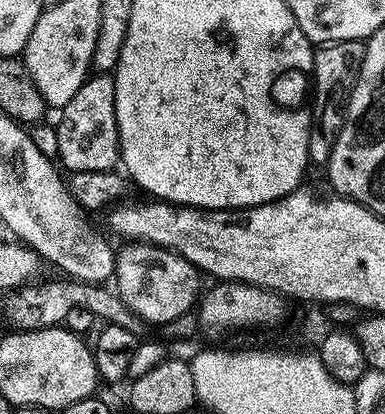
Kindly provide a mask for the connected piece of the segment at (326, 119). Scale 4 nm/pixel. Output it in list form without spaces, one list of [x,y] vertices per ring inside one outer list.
[[[333,41],[320,44],[315,49],[315,67],[313,70],[315,109],[310,110],[313,124],[309,131],[309,155],[307,156],[307,160],[312,166],[326,166],[328,159],[331,158],[331,152],[337,143],[337,135],[343,126],[347,101],[351,98],[351,93],[359,81],[364,48],[364,42],[361,41]]]

